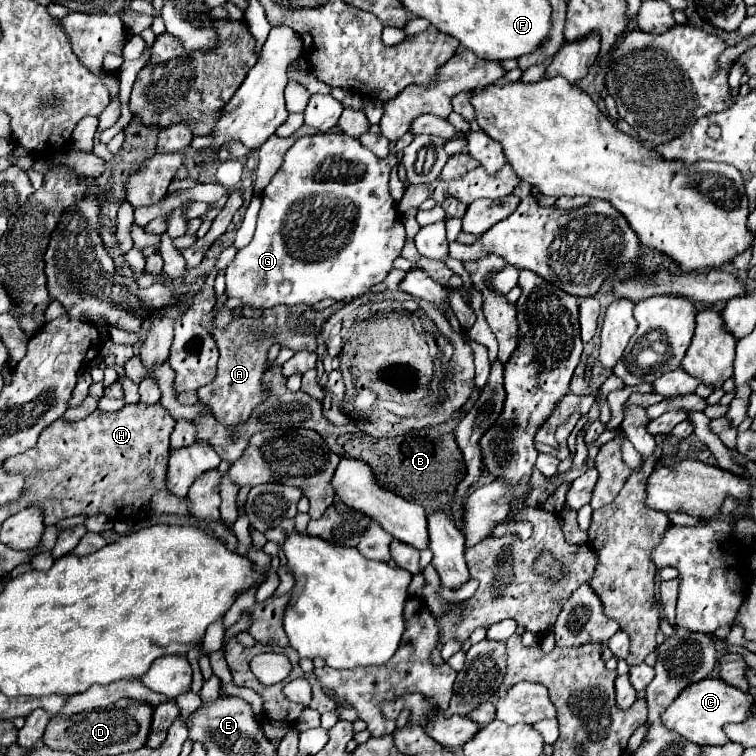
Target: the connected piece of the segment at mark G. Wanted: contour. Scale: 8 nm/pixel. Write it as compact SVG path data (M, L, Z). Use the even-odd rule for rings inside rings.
M318 133L318 135L304 135L300 137L284 155L284 163L278 169L278 173L274 175L274 179L270 181L270 185L264 189L262 193L262 209L258 215L258 225L256 225L256 233L254 239L250 241L248 247L240 249L234 257L234 261L228 265L226 269L226 293L228 297L238 297L242 299L242 303L252 305L254 309L268 309L274 305L314 305L322 299L336 299L336 301L346 301L352 297L360 297L362 293L366 293L372 285L382 283L384 277L392 271L392 261L396 257L400 257L400 251L404 247L404 223L402 217L398 215L398 211L394 209L394 199L388 191L388 181L390 181L390 171L396 165L396 157L388 155L386 159L378 159L374 157L374 153L370 153L366 147L360 145L358 139L348 137L346 133Z

